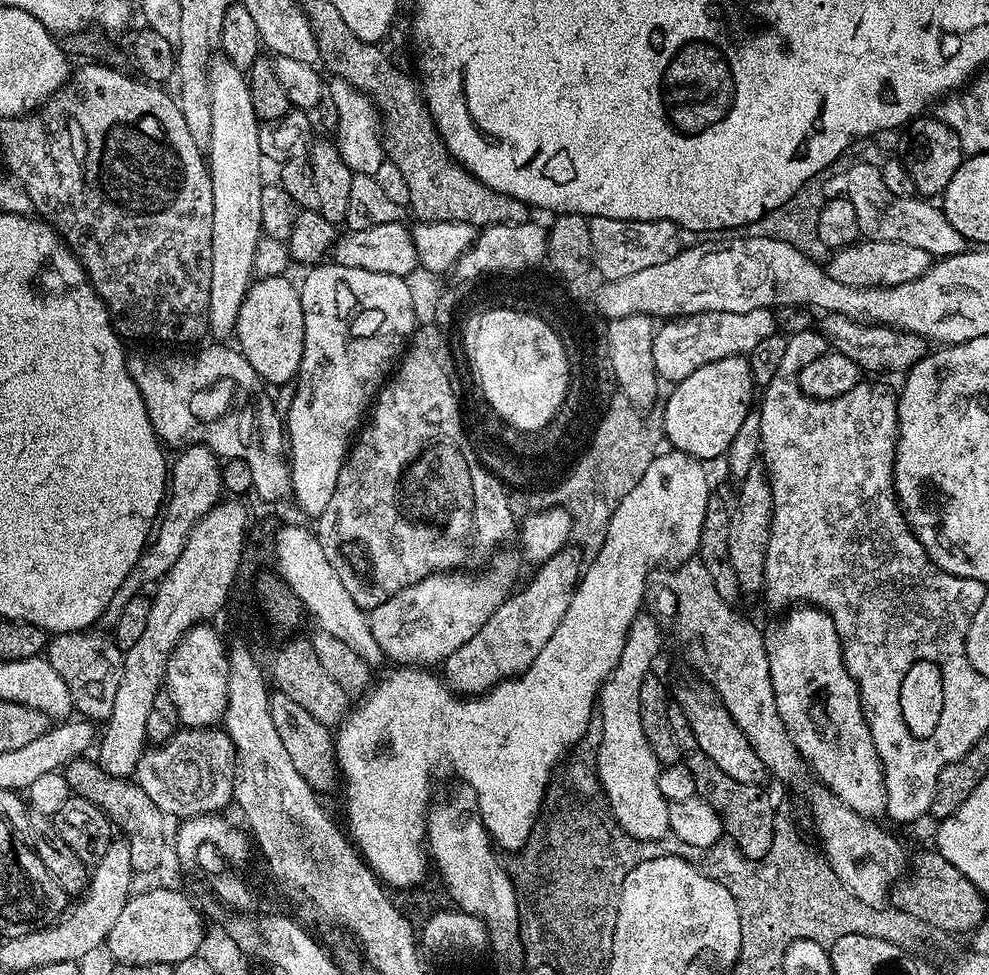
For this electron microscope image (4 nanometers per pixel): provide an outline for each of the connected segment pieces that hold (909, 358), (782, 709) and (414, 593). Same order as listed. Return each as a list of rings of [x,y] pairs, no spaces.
[[[837,312],[827,313],[823,319],[824,321],[821,324],[819,321],[818,328],[819,331],[824,333],[824,339],[828,341],[835,351],[846,354],[846,358],[853,360],[865,373],[880,371],[904,374],[926,355],[924,337],[916,336],[912,332],[902,332],[898,328],[887,328],[885,324],[859,324],[857,320],[851,320]]]
[[[796,606],[792,610],[793,612],[766,636],[776,713],[782,718],[792,745],[798,749],[805,765],[816,775],[813,777],[819,783],[859,816],[883,817],[886,812],[884,803],[888,797],[884,785],[884,767],[878,758],[868,720],[864,717],[864,703],[860,700],[860,691],[844,665],[844,651],[840,645],[838,630],[828,615],[815,606]]]
[[[500,564],[497,568],[488,568],[485,572],[480,572],[477,576],[471,576],[468,570],[453,570],[450,572],[436,572],[433,576],[422,578],[422,582],[411,584],[410,587],[404,587],[393,598],[382,602],[382,605],[371,609],[368,615],[368,625],[371,627],[371,633],[374,640],[378,643],[379,648],[383,651],[385,659],[398,666],[440,666],[446,658],[450,658],[450,654],[454,654],[454,650],[458,650],[458,646],[462,646],[466,642],[470,642],[470,638],[474,638],[474,634],[478,634],[478,630],[482,630],[482,626],[486,626],[486,622],[490,618],[490,614],[494,614],[494,610],[498,610],[498,606],[502,606],[502,602],[507,600],[513,591],[512,585],[512,568],[508,564]]]

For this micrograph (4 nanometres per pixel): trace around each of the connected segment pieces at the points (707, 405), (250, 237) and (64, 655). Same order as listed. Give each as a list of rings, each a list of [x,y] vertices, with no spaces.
[[[747,355],[718,358],[718,362],[706,362],[694,374],[671,385],[672,393],[664,404],[662,436],[672,443],[669,445],[675,451],[685,452],[701,462],[716,460],[719,456],[721,459],[727,453],[738,430],[742,430],[742,422],[750,415],[752,368],[748,360]]]
[[[225,58],[213,59],[208,67],[208,85],[210,86],[210,108],[212,110],[212,133],[206,145],[206,163],[208,165],[208,173],[210,174],[210,182],[214,190],[214,234],[210,242],[210,306],[208,307],[208,332],[211,339],[216,342],[224,342],[235,333],[236,318],[238,310],[242,306],[242,302],[248,293],[248,287],[254,283],[254,250],[258,248],[258,242],[262,239],[262,194],[266,187],[265,181],[260,181],[260,162],[262,163],[262,155],[260,152],[260,131],[262,129],[262,121],[256,117],[254,110],[254,102],[250,102],[250,90],[248,89],[248,81],[245,73],[238,70],[238,66],[234,66],[234,62],[230,62]]]
[[[85,630],[53,635],[48,641],[46,659],[54,670],[58,670],[62,682],[66,682],[73,709],[93,722],[106,722],[114,710],[114,694],[118,694],[118,686],[122,682],[124,653],[115,640],[107,635],[98,636],[95,632]]]

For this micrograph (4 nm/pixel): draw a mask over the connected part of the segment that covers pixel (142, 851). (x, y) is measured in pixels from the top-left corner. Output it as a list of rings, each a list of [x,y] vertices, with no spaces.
[[[79,758],[65,765],[64,773],[69,789],[78,796],[94,802],[108,815],[108,819],[124,832],[129,845],[133,871],[154,870],[163,865],[166,852],[166,823],[164,813],[150,800],[146,792],[135,781],[111,777],[95,761]]]

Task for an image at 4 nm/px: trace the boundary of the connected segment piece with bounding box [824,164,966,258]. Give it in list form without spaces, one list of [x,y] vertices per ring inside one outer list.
[[[852,164],[849,168],[833,171],[824,183],[825,197],[844,197],[854,206],[858,214],[858,226],[861,233],[870,240],[889,240],[906,246],[918,246],[926,250],[933,258],[953,256],[965,251],[966,241],[946,218],[943,207],[936,208],[931,199],[917,198],[915,195],[895,196],[886,190],[882,174],[877,165]]]

